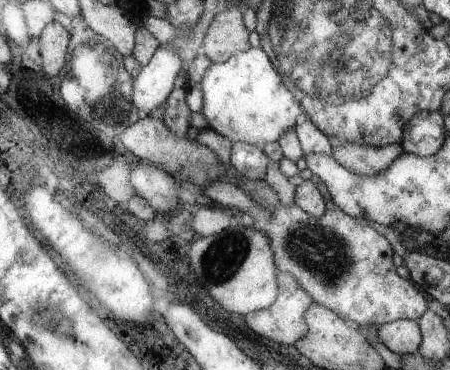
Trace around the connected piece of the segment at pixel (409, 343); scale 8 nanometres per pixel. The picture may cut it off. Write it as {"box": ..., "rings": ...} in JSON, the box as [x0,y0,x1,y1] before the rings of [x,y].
{"box":[378,320,422,354],"rings":[[[397,320],[380,325],[378,337],[393,353],[414,354],[421,347],[422,330],[417,321]]]}

